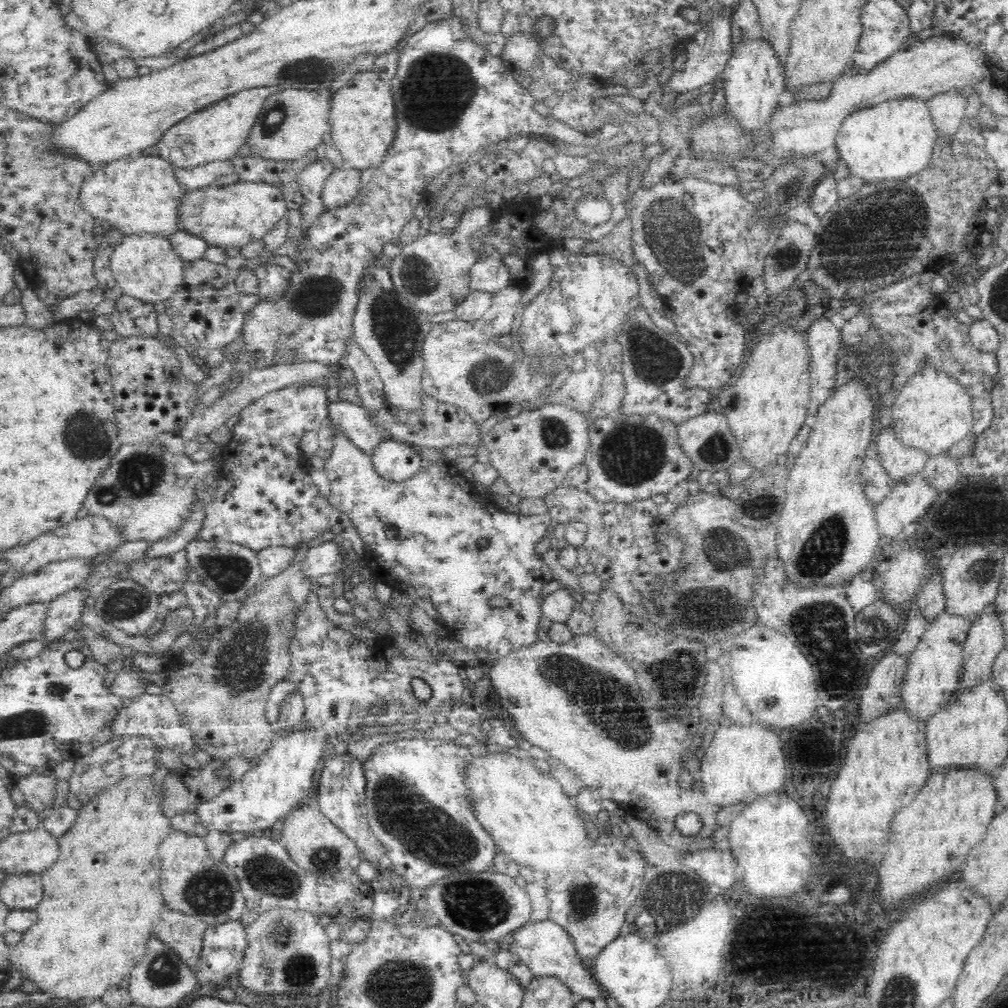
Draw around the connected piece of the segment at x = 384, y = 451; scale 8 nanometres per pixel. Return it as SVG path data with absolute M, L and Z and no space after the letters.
M386 438L374 449L371 457L382 478L402 482L420 472L423 453L410 444Z

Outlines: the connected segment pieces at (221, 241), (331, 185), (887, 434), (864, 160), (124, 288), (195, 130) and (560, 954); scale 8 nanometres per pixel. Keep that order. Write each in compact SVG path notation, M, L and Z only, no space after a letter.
M235 181L234 184L210 185L186 192L180 198L177 228L203 238L209 246L222 247L235 254L241 246L262 239L288 210L283 191L268 183Z
M337 165L323 186L322 199L325 209L339 209L352 202L360 192L361 171L345 170Z
M888 424L888 430L884 430L880 436L876 436L878 454L880 454L880 460L882 460L884 468L886 468L886 472L895 480L899 480L910 474L922 471L928 462L928 454L924 454L921 450L920 452L912 450L912 448L908 448L908 446L902 444L902 441L896 438L894 430L890 430L890 428L893 427Z
M900 97L852 112L837 134L834 149L850 169L850 179L874 183L914 176L932 161L937 128L927 102L916 97Z
M146 232L125 235L111 254L110 268L117 280L116 293L134 297L157 306L172 298L182 282L185 260L173 249L168 237Z
M282 86L250 88L235 92L210 106L193 112L169 128L153 148L153 152L178 168L194 168L214 161L225 161L246 151L249 134L264 108L266 98L282 90Z
M553 920L527 922L524 927L514 931L503 946L517 954L532 970L534 977L558 977L562 983L570 987L578 1003L590 1000L599 1005L610 1004L605 990L594 979L591 965L578 956L570 933Z

